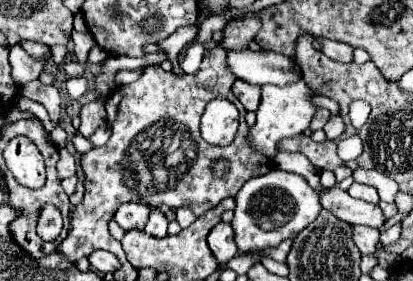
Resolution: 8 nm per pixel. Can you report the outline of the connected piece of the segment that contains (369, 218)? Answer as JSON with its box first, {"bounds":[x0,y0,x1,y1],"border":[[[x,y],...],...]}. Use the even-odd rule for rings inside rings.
{"bounds":[318,186,386,228],"border":[[[338,186],[322,188],[322,190],[318,190],[318,196],[320,196],[322,208],[330,210],[334,216],[338,216],[340,220],[346,220],[350,224],[366,224],[372,228],[382,228],[382,224],[386,222],[380,206],[356,200]]]}

